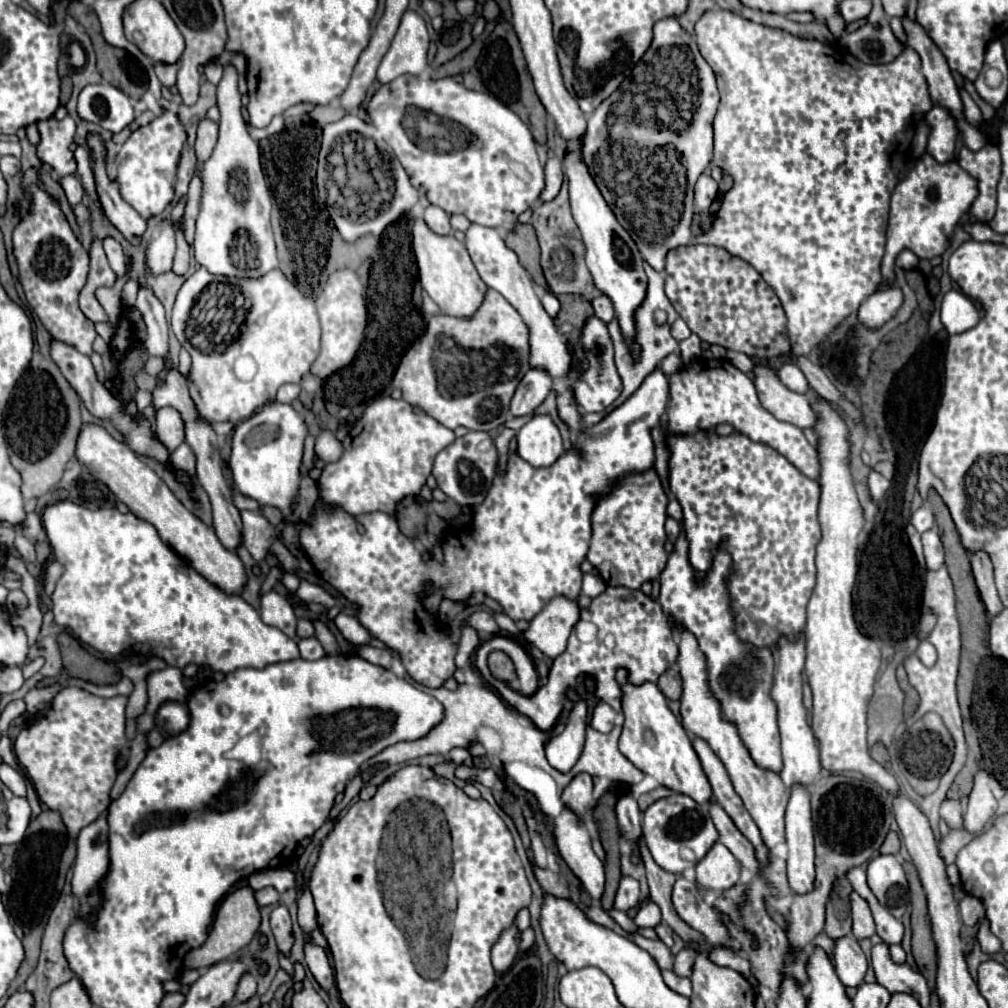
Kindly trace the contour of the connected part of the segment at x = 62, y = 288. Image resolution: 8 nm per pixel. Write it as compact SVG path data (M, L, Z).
M35 169L21 173L21 186L25 193L31 195L31 203L13 231L13 255L27 303L53 339L73 345L83 355L91 355L93 341L97 337L95 323L91 323L91 319L87 319L79 309L79 291L83 289L83 283L87 283L89 275L89 253L75 237L59 201L39 185Z

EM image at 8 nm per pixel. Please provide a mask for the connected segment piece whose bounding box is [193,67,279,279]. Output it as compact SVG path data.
M225 67L223 79L217 85L217 107L221 111L219 119L219 141L201 167L201 203L199 203L199 215L197 215L197 229L195 229L195 241L193 241L193 255L195 261L211 271L213 275L231 275L239 279L259 279L267 271L273 271L279 267L277 253L275 253L275 241L271 233L271 193L267 189L261 161L259 161L259 145L255 139L251 139L247 125L241 117L241 97L237 91L237 73L233 67Z

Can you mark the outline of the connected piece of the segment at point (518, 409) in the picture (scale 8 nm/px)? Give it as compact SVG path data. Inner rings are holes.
M529 369L513 395L511 401L513 417L531 415L545 401L549 391L551 391L551 377L545 371Z

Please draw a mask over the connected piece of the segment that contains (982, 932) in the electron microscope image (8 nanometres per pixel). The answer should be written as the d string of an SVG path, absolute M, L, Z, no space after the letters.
M983 919L979 923L979 931L977 931L977 943L981 945L981 951L987 953L987 955L993 955L997 951L1001 951L1001 941L989 931L989 925L987 921Z

